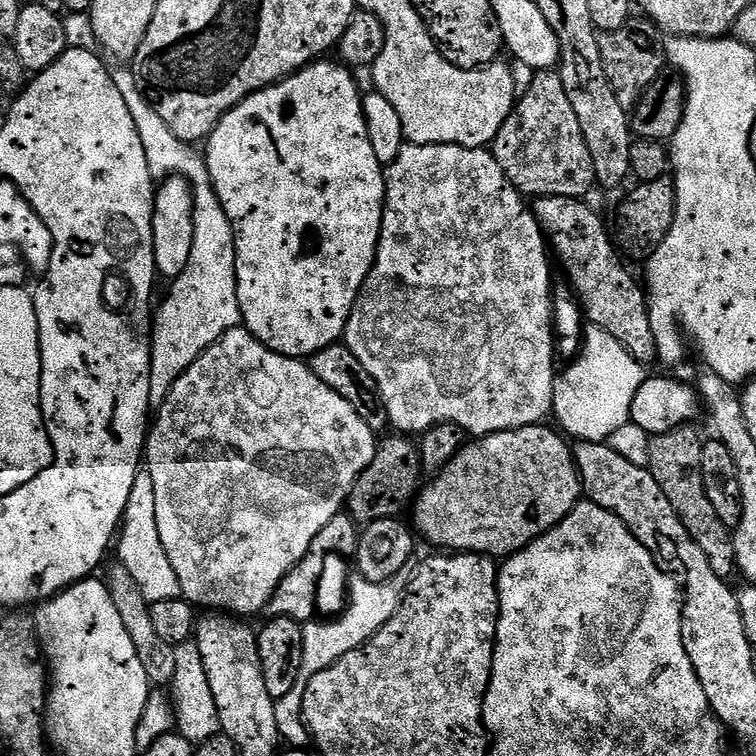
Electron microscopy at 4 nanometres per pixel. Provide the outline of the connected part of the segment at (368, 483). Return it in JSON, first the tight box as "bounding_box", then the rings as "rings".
{"bounding_box":[347,434,422,525],"rings":[[[388,434],[376,445],[376,457],[358,474],[354,486],[348,495],[347,515],[357,525],[373,524],[379,520],[399,517],[413,507],[414,501],[422,487],[422,465],[420,450],[415,439],[404,434]]]}

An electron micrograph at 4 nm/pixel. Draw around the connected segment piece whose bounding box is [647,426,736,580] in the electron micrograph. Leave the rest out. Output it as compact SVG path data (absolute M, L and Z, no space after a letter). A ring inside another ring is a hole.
M685 426L652 437L650 462L647 469L654 474L654 482L658 482L658 486L662 486L662 494L666 494L670 506L674 506L674 510L678 510L678 518L682 518L682 526L686 526L686 530L690 530L690 538L694 538L694 542L698 542L702 554L706 554L714 574L718 574L718 578L728 580L736 572L732 529L726 526L726 522L722 522L722 518L718 518L710 498L706 498L706 486L702 486L704 440L694 429L695 427Z

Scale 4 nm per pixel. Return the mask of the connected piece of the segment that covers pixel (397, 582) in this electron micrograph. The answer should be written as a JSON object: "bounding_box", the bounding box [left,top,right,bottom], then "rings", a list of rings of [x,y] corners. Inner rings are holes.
{"bounding_box":[275,563,414,748],"rings":[[[411,563],[402,566],[402,570],[398,570],[398,574],[394,574],[394,578],[386,582],[370,582],[370,578],[352,574],[348,580],[348,609],[337,620],[324,620],[321,624],[308,622],[303,625],[304,649],[298,682],[294,682],[294,690],[290,690],[286,698],[275,701],[278,730],[281,741],[285,745],[288,743],[293,744],[296,748],[309,747],[310,737],[300,711],[310,678],[326,670],[334,662],[338,662],[338,658],[350,654],[350,650],[358,650],[374,634],[378,634],[378,630],[382,630],[382,626],[386,626],[386,622],[390,622],[390,618],[394,618],[394,614],[400,609],[413,575],[414,568]]]}

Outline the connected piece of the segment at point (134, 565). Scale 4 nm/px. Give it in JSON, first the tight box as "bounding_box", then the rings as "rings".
{"bounding_box":[118,470,181,605],"rings":[[[147,470],[137,472],[134,478],[124,518],[118,529],[118,548],[119,544],[119,563],[130,570],[134,582],[138,582],[138,590],[142,590],[142,598],[146,598],[149,605],[181,598],[178,574],[174,574],[174,566],[170,566],[170,558],[166,558],[166,546],[162,546],[162,537],[158,534],[158,514],[154,510],[154,478],[150,478]]]}

